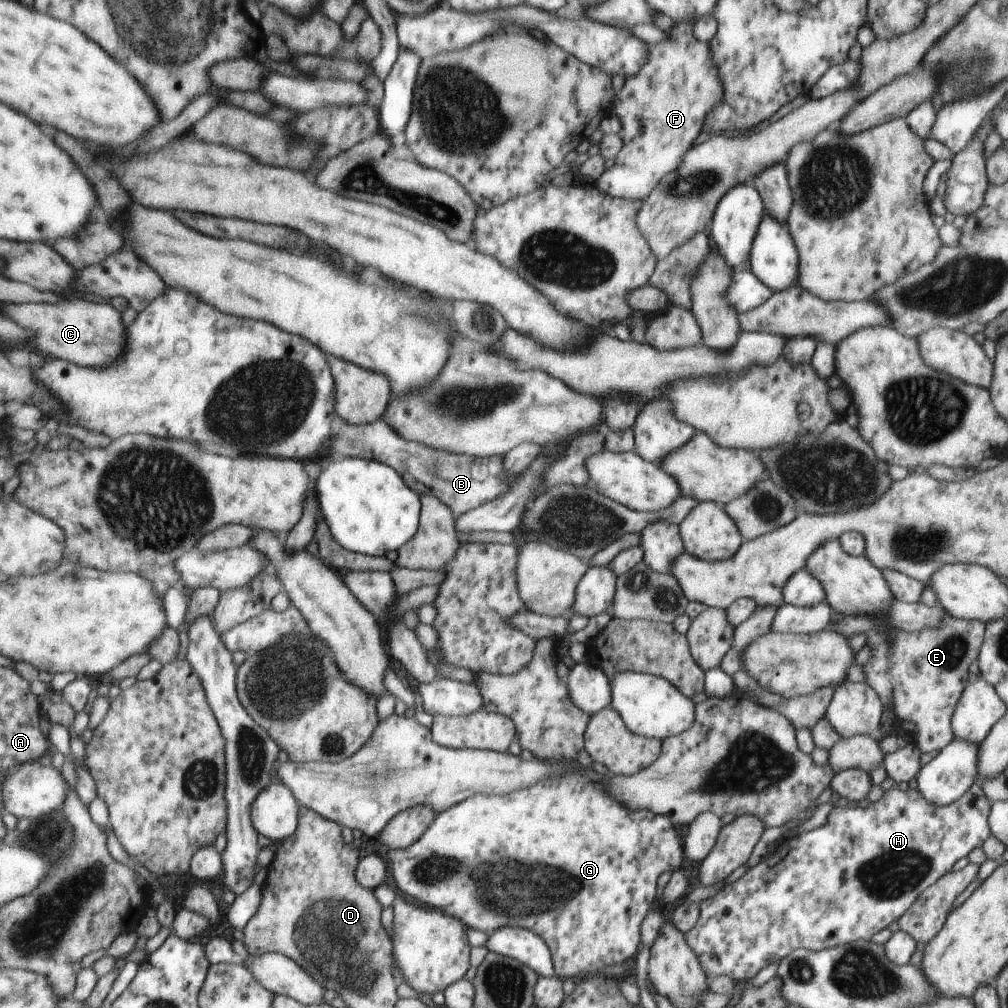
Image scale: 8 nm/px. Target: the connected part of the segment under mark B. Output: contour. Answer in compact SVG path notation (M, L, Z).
M382 418L361 425L347 422L336 432L333 442L330 444L325 448L327 454L342 452L348 457L376 459L378 462L393 467L419 496L433 494L446 503L446 506L449 506L456 515L456 519L459 519L461 514L466 511L475 509L504 494L518 476L505 474L503 470L504 456L474 458L410 442L403 439Z

